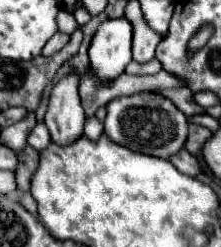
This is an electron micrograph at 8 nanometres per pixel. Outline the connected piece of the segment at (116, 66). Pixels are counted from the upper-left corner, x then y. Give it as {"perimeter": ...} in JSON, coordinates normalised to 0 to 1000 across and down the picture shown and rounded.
{"perimeter":[[[484,77],[439,109],[403,190],[412,287],[457,328],[502,328],[593,255],[602,101],[566,77]]]}

